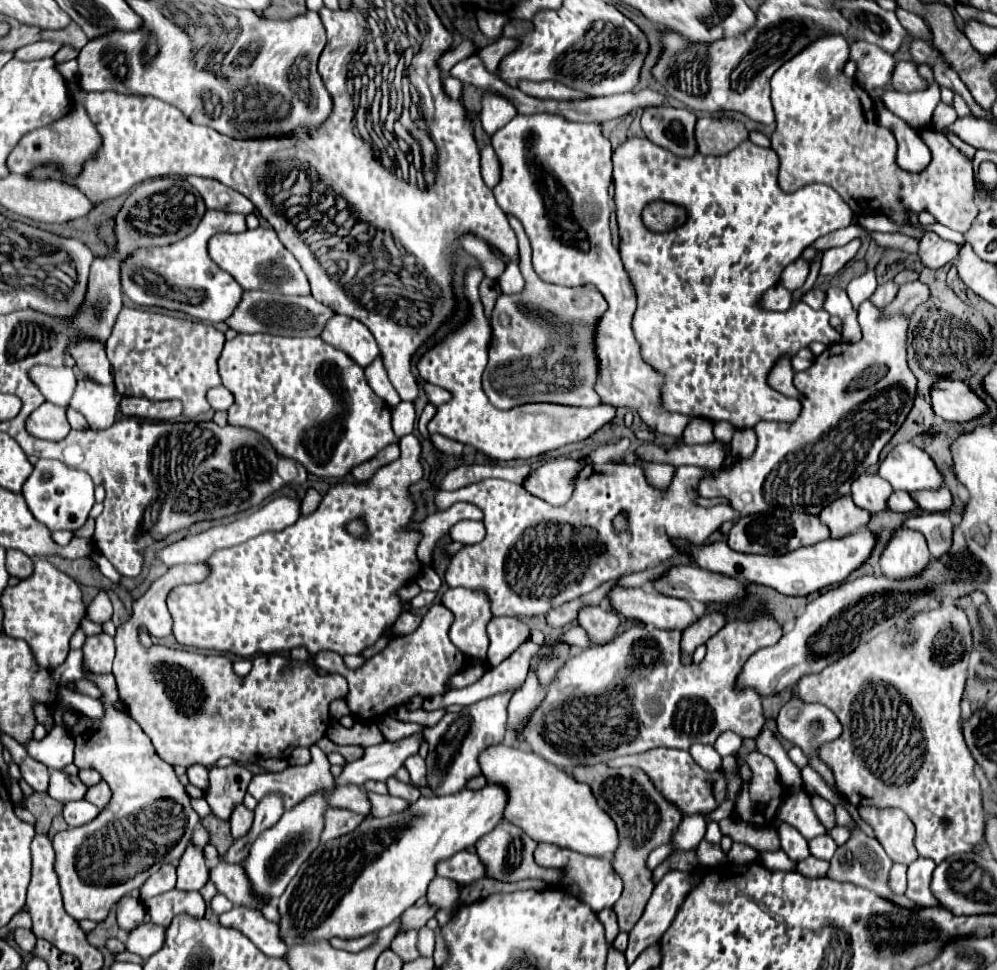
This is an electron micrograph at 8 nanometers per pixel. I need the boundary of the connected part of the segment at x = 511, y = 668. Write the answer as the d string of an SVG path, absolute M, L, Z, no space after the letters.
M525 641L509 659L505 659L497 667L489 667L477 683L473 683L465 689L459 689L459 691L447 691L443 695L427 697L425 703L423 703L423 709L425 711L435 711L435 709L445 709L449 705L467 707L467 705L473 705L481 699L493 697L497 693L517 689L527 677L531 659L541 649L543 649L543 645L535 645L533 641Z

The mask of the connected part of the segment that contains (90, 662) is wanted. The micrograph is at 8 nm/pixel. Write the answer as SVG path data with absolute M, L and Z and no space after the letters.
M107 633L87 637L83 645L83 669L95 675L111 673L113 657L115 657L115 643Z

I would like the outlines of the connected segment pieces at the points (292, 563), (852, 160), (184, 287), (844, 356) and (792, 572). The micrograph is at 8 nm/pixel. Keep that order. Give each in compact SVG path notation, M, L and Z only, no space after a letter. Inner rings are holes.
M405 435L401 437L401 457L389 465L383 465L371 481L359 483L359 485L351 485L351 483L339 483L333 485L327 495L323 497L319 509L307 517L301 517L295 525L279 531L279 533L263 533L247 543L241 543L237 547L229 547L229 549L221 549L217 553L213 553L213 557L207 561L211 565L211 575L197 583L197 585L179 585L177 589L173 589L167 597L167 607L169 613L173 617L173 635L181 645L191 645L191 647L199 647L199 649L217 649L223 653L235 653L241 657L251 657L257 653L281 653L281 651L289 651L293 647L307 647L309 653L317 653L317 651L335 651L339 655L359 655L365 647L371 647L381 633L385 631L387 625L395 623L395 619L401 613L401 601L395 595L397 589L401 589L403 585L407 585L407 581L415 579L421 571L421 563L415 557L415 547L421 539L421 535L417 531L407 531L405 525L411 521L411 515L415 511L411 497L409 497L409 485L417 483L423 477L423 467L419 463L419 455L421 455L421 445L417 441L415 435ZM355 517L363 517L367 523L367 535L357 539L357 537L349 537L349 533L345 531L345 523L349 523Z
M839 33L827 35L809 43L801 53L797 53L793 59L781 65L771 77L771 101L777 117L777 129L771 135L771 147L777 151L781 161L778 173L779 186L783 191L797 191L807 183L825 183L833 187L857 215L877 213L879 209L889 207L889 219L899 225L905 225L907 209L913 209L915 213L929 211L937 223L953 231L965 233L971 227L977 213L981 211L981 203L979 199L975 199L975 173L971 167L971 159L965 153L961 153L943 133L921 131L919 135L929 145L933 161L919 175L899 169L899 165L895 163L897 141L893 133L877 123L871 111L871 97L863 89L859 89L855 79L845 77L841 71L847 63L847 55L847 41Z
M209 209L201 219L195 233L169 247L139 249L133 257L127 257L121 269L121 281L125 295L141 307L161 307L167 311L181 311L201 321L225 321L233 313L233 305L241 299L243 289L227 277L225 271L217 269L207 257L207 241L219 231L239 231L245 227L245 215L221 213Z
M863 301L859 307L859 325L863 339L859 343L833 343L829 345L815 363L801 373L795 373L795 387L801 393L801 413L793 423L761 421L755 425L757 449L747 459L737 459L727 469L709 469L709 475L699 481L697 505L712 507L718 504L731 505L739 517L765 513L777 507L797 509L819 515L825 505L837 497L849 495L851 483L867 471L869 465L879 461L879 453L893 433L905 421L913 407L917 379L907 365L907 321L909 317L897 315L891 319L879 319L881 311Z
M861 527L853 535L819 541L815 545L801 547L801 549L785 553L785 555L747 555L747 553L739 553L739 551L729 549L729 545L723 541L693 545L685 539L673 539L673 545L677 547L679 553L689 555L691 561L695 565L699 565L701 569L721 573L727 577L735 577L735 579L741 579L745 583L767 585L767 587L771 587L783 595L807 597L815 591L821 591L827 585L843 583L853 569L863 565L875 547L875 535L869 529Z

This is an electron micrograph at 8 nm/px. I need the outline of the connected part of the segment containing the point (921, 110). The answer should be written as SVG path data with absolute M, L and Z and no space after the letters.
M933 83L925 91L917 93L897 93L897 91L883 91L883 105L897 117L901 117L911 127L923 127L931 121L931 113L935 111L939 97L939 85Z

